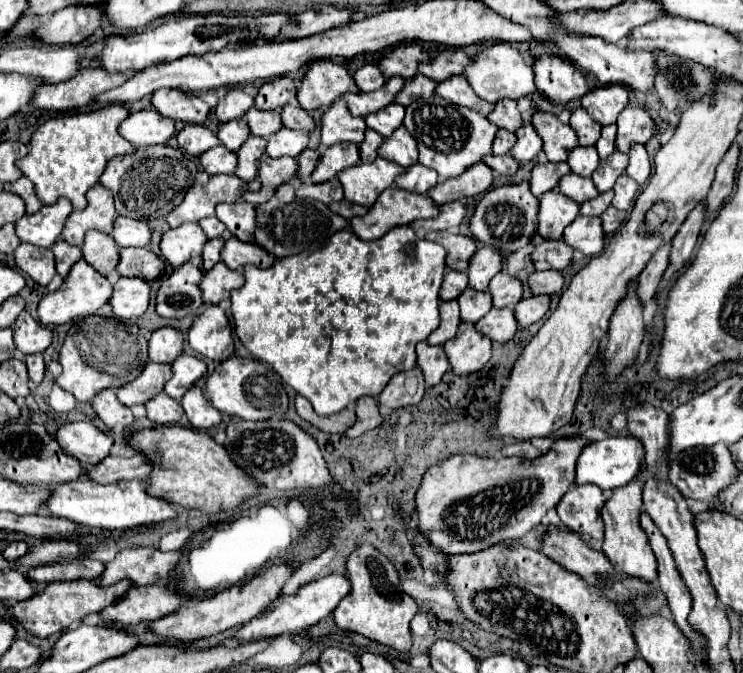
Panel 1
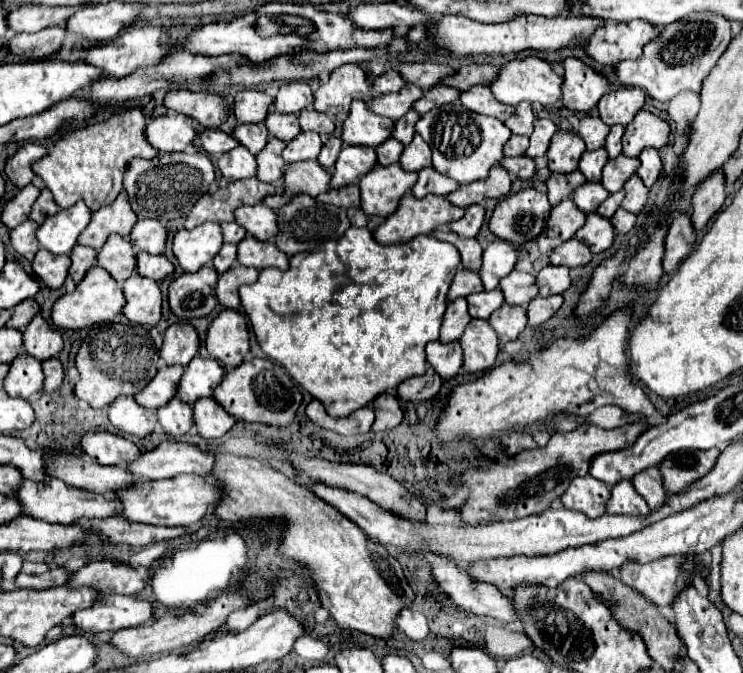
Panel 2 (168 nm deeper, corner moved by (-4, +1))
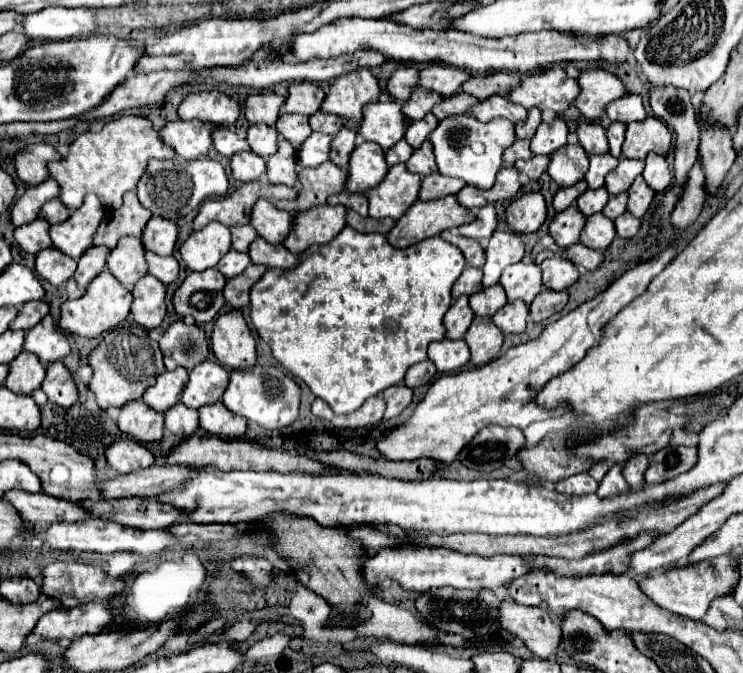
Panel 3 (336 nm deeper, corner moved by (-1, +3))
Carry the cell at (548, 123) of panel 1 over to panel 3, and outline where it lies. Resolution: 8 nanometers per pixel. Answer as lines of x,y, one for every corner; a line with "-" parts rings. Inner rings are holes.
567,144
565,148
559,148
557,152
551,154
547,172
551,180
557,182
557,186
567,188
583,180
587,168
589,168
589,158
587,152
581,148
581,144

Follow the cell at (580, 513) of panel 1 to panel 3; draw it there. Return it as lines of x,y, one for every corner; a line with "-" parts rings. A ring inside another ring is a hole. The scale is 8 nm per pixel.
585,472
585,474
575,474
565,480
559,480
555,484
555,490
561,494
569,494
569,496
583,496
583,494
593,494
597,486
599,484

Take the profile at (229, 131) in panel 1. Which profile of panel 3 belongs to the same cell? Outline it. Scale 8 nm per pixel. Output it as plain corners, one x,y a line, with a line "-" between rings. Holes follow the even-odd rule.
253,124
247,132
247,142
251,150
263,158
277,152
277,138
279,138
277,128
265,124

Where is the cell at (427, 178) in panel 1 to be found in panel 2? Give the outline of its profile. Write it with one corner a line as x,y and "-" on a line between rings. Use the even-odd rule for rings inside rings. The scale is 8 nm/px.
424,168
418,172
418,182
412,186
412,194
416,198
424,198
426,194
442,194
444,196
444,194
454,192
456,188
458,188
458,184
452,178
436,172
434,168

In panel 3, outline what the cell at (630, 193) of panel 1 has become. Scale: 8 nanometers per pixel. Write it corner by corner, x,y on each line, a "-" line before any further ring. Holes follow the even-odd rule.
639,176
639,178
633,182
633,186
629,188
629,204
627,204
627,210
629,210
633,216
643,218
643,216
649,212
653,200
655,200
655,192
645,184
643,176

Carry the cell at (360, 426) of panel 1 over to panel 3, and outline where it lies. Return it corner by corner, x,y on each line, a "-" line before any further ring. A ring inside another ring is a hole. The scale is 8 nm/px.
397,384
397,386
391,386
383,392
383,398
387,402
387,410
385,410
385,418
383,420
391,420
395,416
399,416
409,404
411,404
411,398
413,398
413,390
407,388
405,384

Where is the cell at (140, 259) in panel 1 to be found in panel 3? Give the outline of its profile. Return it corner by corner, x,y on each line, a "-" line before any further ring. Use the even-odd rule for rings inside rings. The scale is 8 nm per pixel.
147,252
147,264
149,264
149,274
153,274
157,280
163,284
171,284
179,276
179,262
173,256
157,256
153,252

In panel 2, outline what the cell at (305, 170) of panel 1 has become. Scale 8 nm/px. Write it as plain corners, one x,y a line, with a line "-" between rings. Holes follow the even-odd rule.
330,136
330,138
324,142
324,146
322,146
320,154
318,154
320,166
324,166
324,170
330,170
330,168
334,166
334,162
336,162
340,150
342,150
342,140

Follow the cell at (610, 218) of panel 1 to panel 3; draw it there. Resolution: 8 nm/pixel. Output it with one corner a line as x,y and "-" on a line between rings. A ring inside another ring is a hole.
625,212
625,214
621,214
621,216
615,220
615,228
617,228
617,234
619,234
621,238
633,238
633,236
639,232
639,228
641,228
641,220
635,218
633,214

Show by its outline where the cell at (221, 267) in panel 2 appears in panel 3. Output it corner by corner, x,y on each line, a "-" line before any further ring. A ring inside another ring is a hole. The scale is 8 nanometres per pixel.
229,250
229,252
219,260
217,268
219,268
219,272
221,272
225,278
233,278
233,276
241,274
241,272
247,268
249,262
251,262
251,258
249,258
247,254
237,252
237,250

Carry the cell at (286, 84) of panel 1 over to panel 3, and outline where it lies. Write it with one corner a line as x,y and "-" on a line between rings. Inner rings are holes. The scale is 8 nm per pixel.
299,82
299,84
291,84
289,86
289,98
287,102
281,106
283,114
307,114
311,116
313,112
317,112
321,108
321,102
325,98
325,92
321,86
313,84
313,82

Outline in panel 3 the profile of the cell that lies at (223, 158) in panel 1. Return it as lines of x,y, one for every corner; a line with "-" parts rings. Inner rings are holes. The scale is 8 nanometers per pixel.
241,152
237,156
231,156
231,172
235,180
251,182
259,180
265,174
265,158
253,154
253,152

